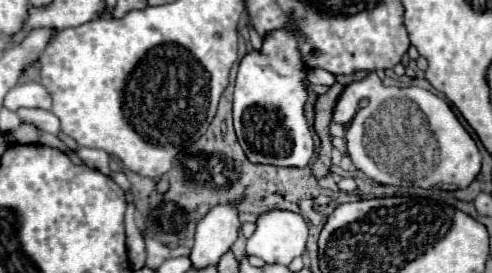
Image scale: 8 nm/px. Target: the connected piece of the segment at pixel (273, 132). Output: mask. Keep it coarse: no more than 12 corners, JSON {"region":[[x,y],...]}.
{"region":[[287,31],[243,57],[237,139],[253,163],[307,167],[307,67]]}

